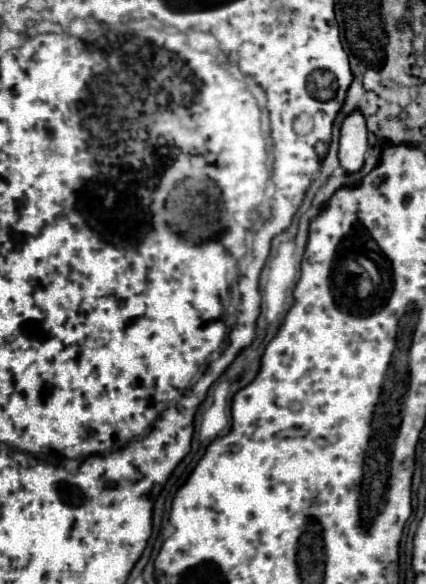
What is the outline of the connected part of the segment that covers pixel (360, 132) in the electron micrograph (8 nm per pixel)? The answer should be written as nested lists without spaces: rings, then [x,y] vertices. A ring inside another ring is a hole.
[[[350,113],[340,127],[340,165],[344,171],[354,173],[364,163],[366,153],[366,125],[360,113]]]

